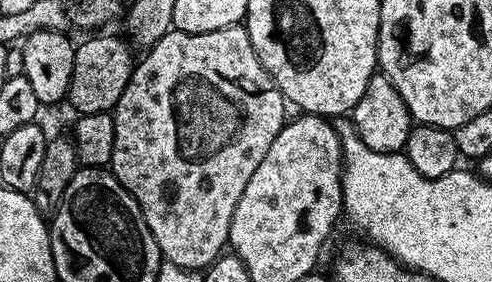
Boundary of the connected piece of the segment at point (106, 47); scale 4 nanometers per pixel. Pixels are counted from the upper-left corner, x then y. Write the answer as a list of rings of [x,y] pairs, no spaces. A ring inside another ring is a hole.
[[[103,34],[100,38],[87,38],[75,47],[73,60],[73,76],[69,84],[66,101],[80,115],[105,114],[114,111],[117,100],[121,100],[121,92],[125,92],[125,84],[129,84],[133,69],[132,47],[122,37],[114,38],[111,34]]]

